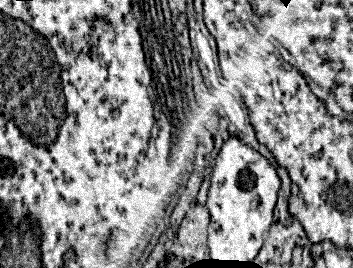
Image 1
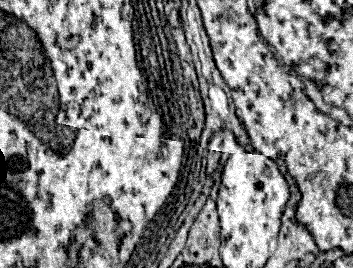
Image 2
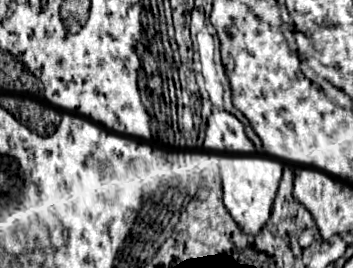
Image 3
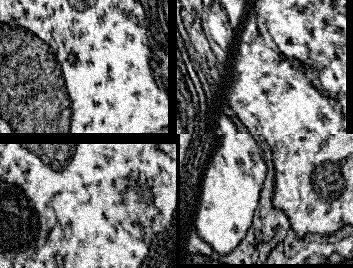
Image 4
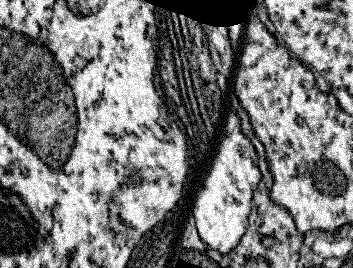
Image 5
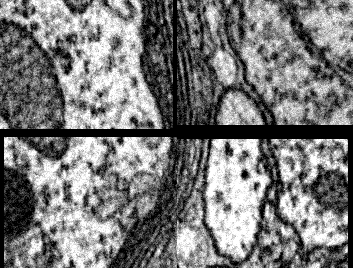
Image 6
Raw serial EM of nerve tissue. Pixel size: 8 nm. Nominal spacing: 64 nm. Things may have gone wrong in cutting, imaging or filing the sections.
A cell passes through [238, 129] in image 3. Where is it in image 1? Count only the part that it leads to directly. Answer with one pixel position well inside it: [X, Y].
[245, 187]

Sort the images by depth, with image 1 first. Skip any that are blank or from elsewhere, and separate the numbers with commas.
1, 2, 5, 4, 6, 3

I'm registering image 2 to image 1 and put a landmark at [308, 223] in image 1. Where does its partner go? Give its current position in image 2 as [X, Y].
[317, 231]

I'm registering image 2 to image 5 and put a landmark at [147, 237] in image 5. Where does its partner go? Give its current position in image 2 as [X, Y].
[151, 226]

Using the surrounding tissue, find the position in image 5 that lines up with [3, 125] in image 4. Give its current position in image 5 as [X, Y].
[9, 137]

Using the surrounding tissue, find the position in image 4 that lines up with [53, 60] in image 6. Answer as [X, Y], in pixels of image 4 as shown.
[60, 67]

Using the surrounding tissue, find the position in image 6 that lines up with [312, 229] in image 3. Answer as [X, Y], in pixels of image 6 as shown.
[297, 243]

